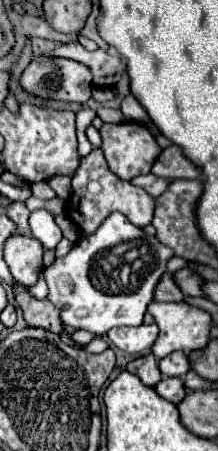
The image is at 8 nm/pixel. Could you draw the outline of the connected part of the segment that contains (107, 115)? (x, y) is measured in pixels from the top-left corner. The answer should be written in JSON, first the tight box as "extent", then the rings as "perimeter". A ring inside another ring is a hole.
{"extent":[97,107,125,123],"perimeter":[[[101,107],[101,109],[97,109],[97,115],[99,115],[105,123],[123,123],[123,121],[125,121],[121,109],[107,109],[107,107]]]}

